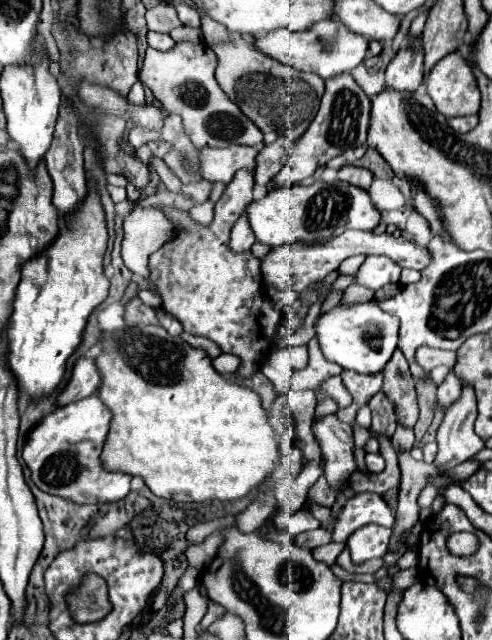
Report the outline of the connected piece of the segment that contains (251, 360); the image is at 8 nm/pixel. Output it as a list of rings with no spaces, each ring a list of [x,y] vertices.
[[[237,172],[237,176],[227,184],[225,192],[215,204],[215,218],[211,224],[197,224],[187,210],[163,208],[165,216],[177,228],[177,236],[165,242],[149,258],[149,276],[139,278],[139,290],[157,288],[163,298],[163,310],[175,316],[185,332],[193,336],[203,336],[221,346],[223,352],[241,358],[241,366],[235,372],[241,378],[249,378],[259,370],[259,362],[271,352],[271,342],[267,340],[261,326],[261,270],[259,260],[247,252],[233,252],[229,248],[229,234],[235,220],[253,202],[253,172]]]

